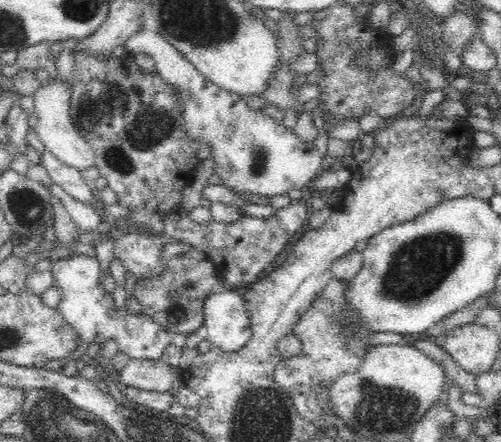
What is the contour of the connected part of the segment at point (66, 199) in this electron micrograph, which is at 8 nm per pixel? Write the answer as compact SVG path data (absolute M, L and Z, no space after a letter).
M53 183L48 189L52 196L57 196L61 200L67 213L70 214L71 220L81 231L94 231L101 224L103 216L93 207L78 202L57 184Z

